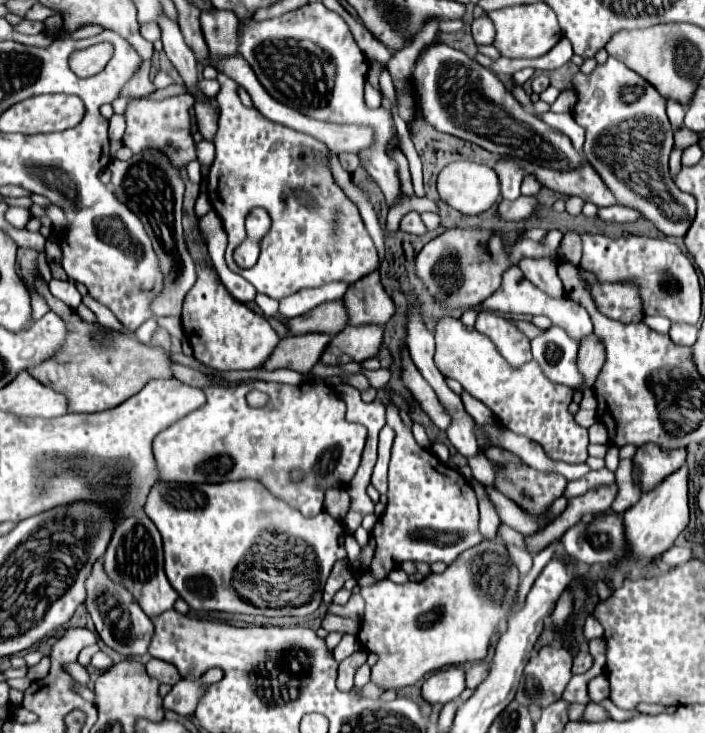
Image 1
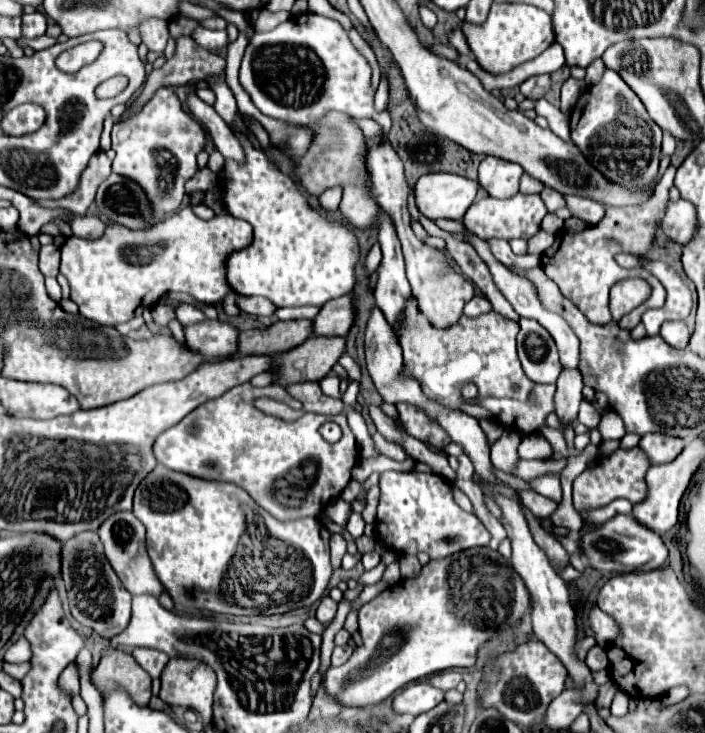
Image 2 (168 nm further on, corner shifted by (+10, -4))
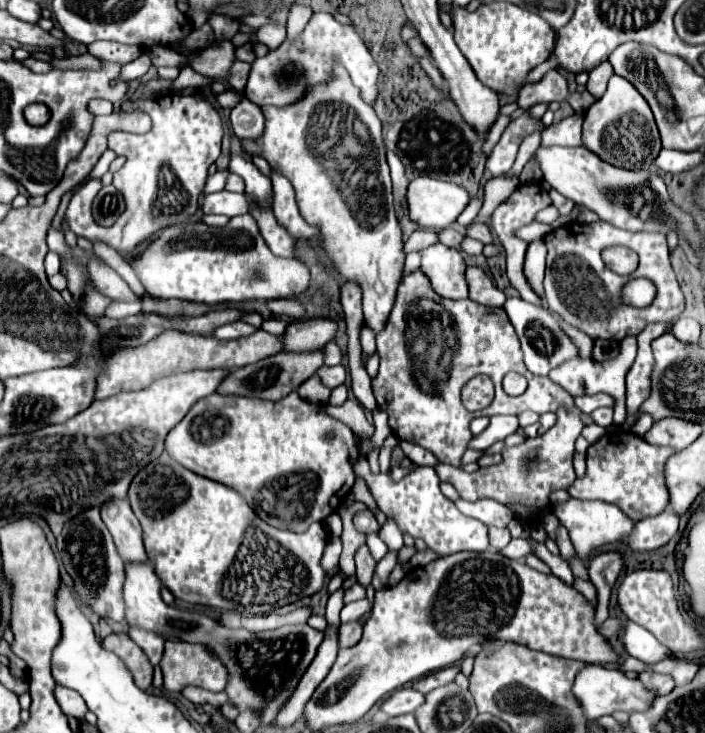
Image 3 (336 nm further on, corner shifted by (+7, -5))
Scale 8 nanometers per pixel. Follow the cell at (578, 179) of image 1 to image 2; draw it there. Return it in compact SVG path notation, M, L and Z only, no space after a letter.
M566 194L564 200L566 200L566 206L572 212L572 216L578 216L590 224L598 224L600 218L604 216L604 210L606 210L602 202L596 202L596 200L586 198L586 196Z

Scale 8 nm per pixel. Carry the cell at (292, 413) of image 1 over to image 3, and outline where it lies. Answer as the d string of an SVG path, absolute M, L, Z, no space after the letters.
M297 391L281 401L227 397L217 393L199 399L185 419L177 423L171 435L167 435L165 449L177 463L193 473L235 489L265 523L295 533L305 531L311 523L323 521L335 513L355 483L351 461L353 431L345 423L327 415L325 405L305 401Z

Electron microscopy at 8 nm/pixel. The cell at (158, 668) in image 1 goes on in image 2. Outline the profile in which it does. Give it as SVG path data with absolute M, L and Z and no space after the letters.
M134 650L132 656L152 678L160 678L164 666L168 664L168 656L160 654L158 650Z

